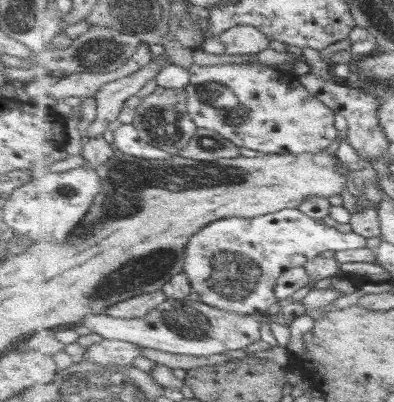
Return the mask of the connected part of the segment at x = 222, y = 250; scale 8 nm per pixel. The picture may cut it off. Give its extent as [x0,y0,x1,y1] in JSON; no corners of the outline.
[183,208,367,323]

